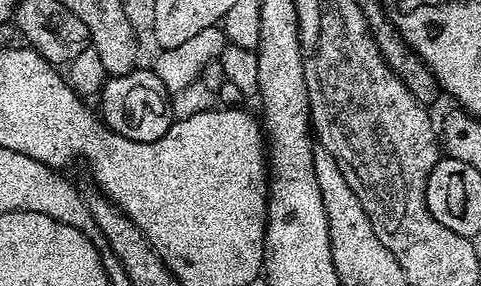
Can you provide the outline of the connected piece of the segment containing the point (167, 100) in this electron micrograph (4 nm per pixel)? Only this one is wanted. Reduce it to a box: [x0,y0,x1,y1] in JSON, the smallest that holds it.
[98,69,174,141]

